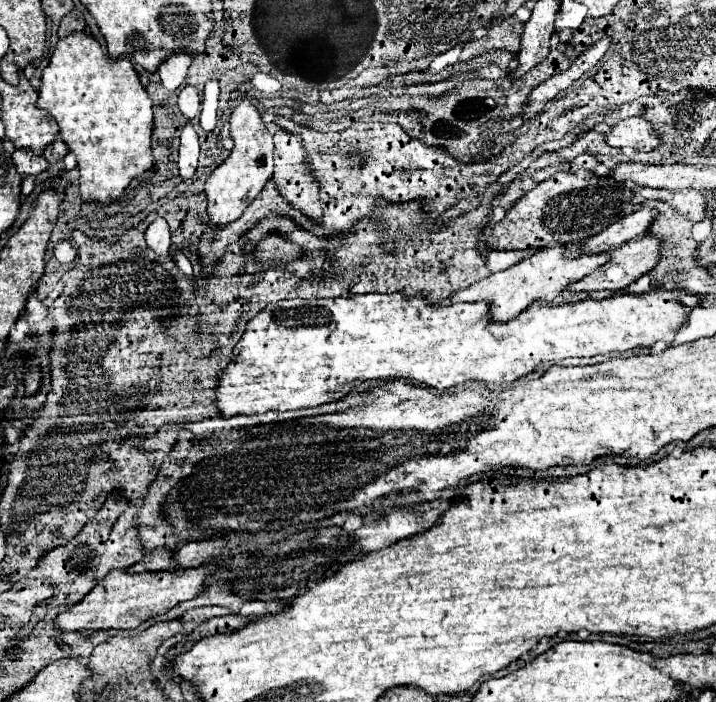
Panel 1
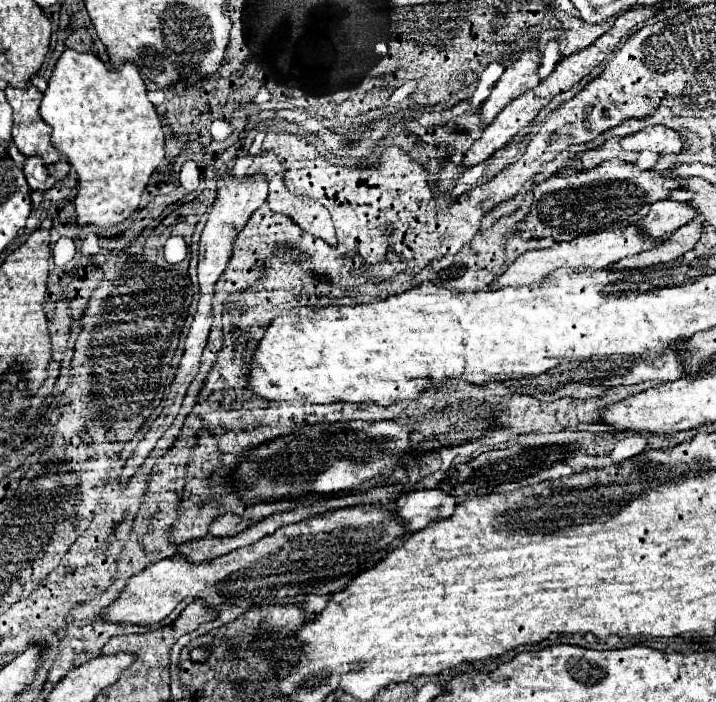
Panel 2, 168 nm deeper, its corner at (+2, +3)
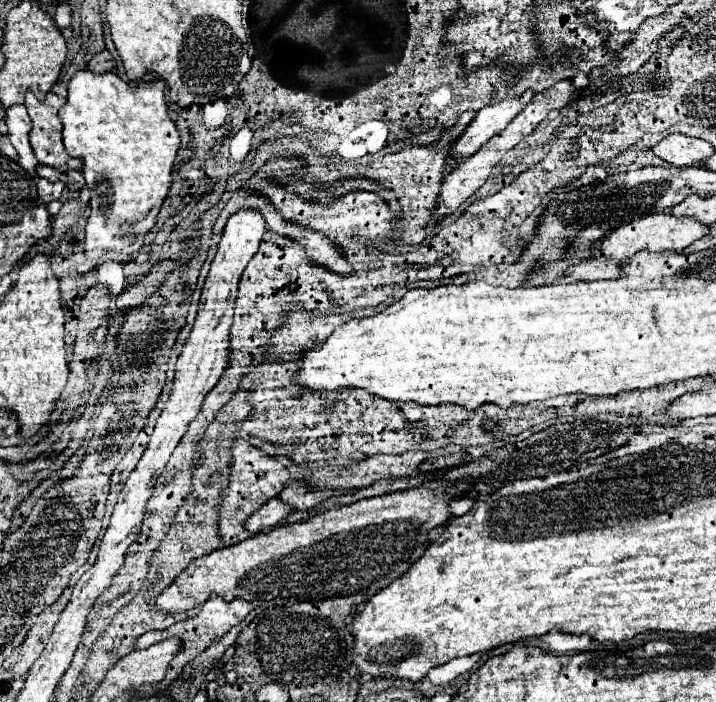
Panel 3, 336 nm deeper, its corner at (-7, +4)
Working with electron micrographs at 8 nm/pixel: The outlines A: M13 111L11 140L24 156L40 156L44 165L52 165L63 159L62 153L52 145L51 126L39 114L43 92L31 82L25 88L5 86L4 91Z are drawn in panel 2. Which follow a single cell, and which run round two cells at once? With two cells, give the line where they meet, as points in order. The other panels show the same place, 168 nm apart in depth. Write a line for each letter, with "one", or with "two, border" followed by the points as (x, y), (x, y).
A: one

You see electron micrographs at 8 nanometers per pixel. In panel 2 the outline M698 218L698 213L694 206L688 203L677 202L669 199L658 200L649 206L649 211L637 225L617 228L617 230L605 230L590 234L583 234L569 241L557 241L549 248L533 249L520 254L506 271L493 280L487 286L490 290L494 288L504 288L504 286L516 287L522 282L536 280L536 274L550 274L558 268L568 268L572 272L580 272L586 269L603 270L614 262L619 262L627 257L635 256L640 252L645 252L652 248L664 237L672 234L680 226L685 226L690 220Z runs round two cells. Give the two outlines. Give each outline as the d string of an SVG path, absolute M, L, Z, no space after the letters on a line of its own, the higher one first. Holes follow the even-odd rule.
M658 200L649 206L648 214L635 228L647 237L661 240L664 235L672 234L672 231L695 218L698 218L697 210L688 203Z
M635 225L617 228L617 230L605 230L590 234L583 234L569 241L557 241L549 248L533 249L520 254L512 264L506 268L506 271L493 280L487 286L490 290L494 288L504 288L504 286L516 287L522 282L536 280L536 274L550 274L558 268L568 268L572 272L580 272L586 269L603 270L614 262L619 262L627 257L635 256L640 252L645 252L659 243L659 239L647 237L635 228Z

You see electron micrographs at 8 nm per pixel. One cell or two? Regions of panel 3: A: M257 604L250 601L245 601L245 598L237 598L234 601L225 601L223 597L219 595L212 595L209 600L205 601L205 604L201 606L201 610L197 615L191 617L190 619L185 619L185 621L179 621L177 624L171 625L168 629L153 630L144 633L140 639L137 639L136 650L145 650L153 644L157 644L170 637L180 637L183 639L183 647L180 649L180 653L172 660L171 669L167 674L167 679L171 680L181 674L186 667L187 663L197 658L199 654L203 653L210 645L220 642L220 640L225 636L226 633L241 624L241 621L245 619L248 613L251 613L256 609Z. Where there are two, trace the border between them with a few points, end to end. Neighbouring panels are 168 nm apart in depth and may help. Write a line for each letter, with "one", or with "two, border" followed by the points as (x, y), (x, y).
A: one

